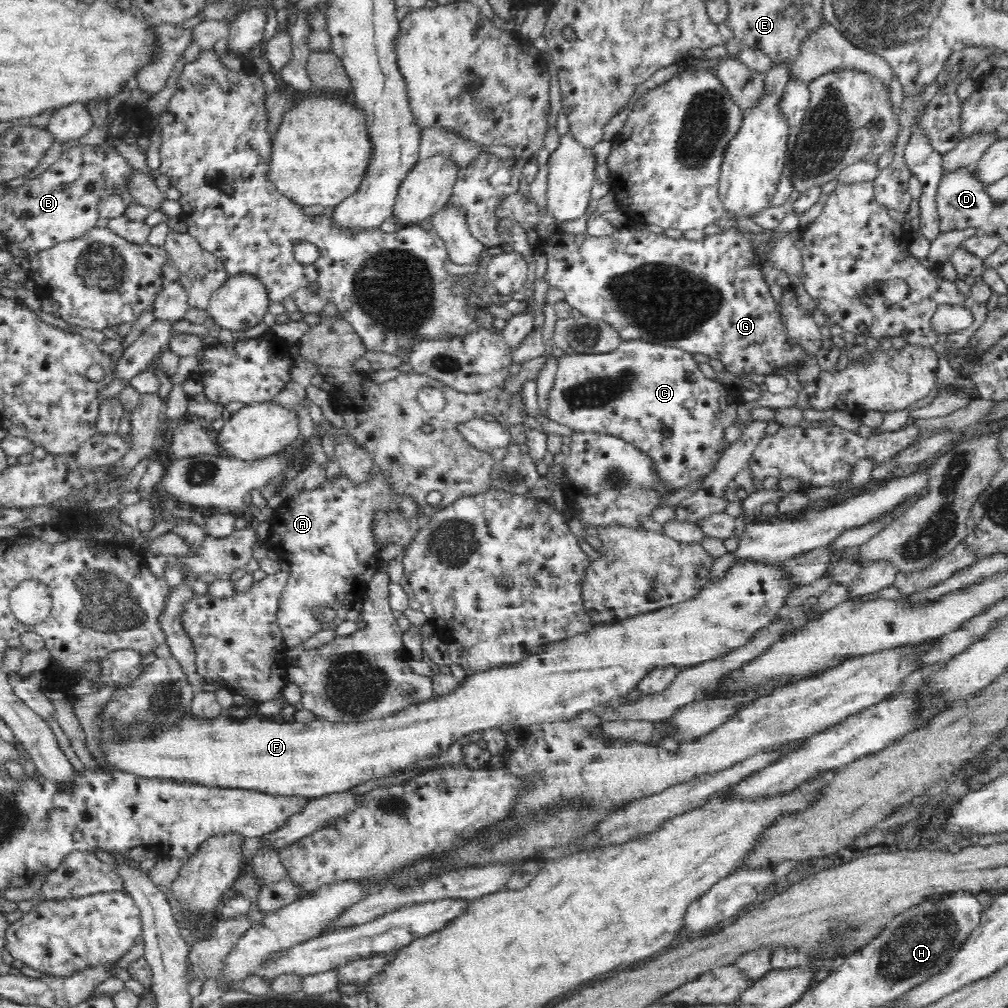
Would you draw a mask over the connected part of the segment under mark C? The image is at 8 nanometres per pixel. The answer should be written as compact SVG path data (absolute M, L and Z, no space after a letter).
M630 340L622 341L612 352L563 354L557 358L557 365L554 384L547 394L545 418L576 433L608 434L641 448L654 459L660 477L673 491L702 481L714 470L725 450L724 430L734 424L742 401L717 379L707 378L694 354L678 347Z

